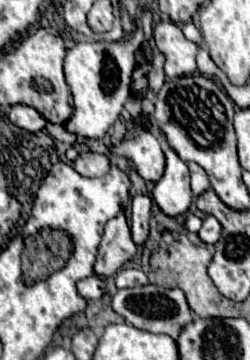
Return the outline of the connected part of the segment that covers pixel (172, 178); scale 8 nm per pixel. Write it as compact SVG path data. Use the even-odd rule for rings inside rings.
M170 146L164 150L164 156L166 156L166 172L156 182L152 198L164 214L180 216L182 212L188 210L192 202L190 172L186 162Z

